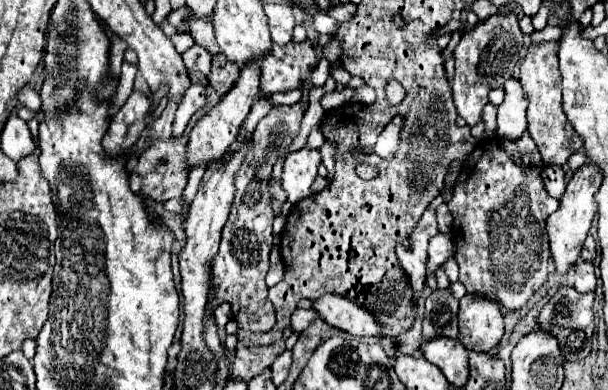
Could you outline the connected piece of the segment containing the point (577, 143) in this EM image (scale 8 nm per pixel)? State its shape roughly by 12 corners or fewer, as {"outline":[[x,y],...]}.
{"outline":[[558,42],[534,44],[520,68],[528,130],[544,164],[584,140],[562,110]]}

